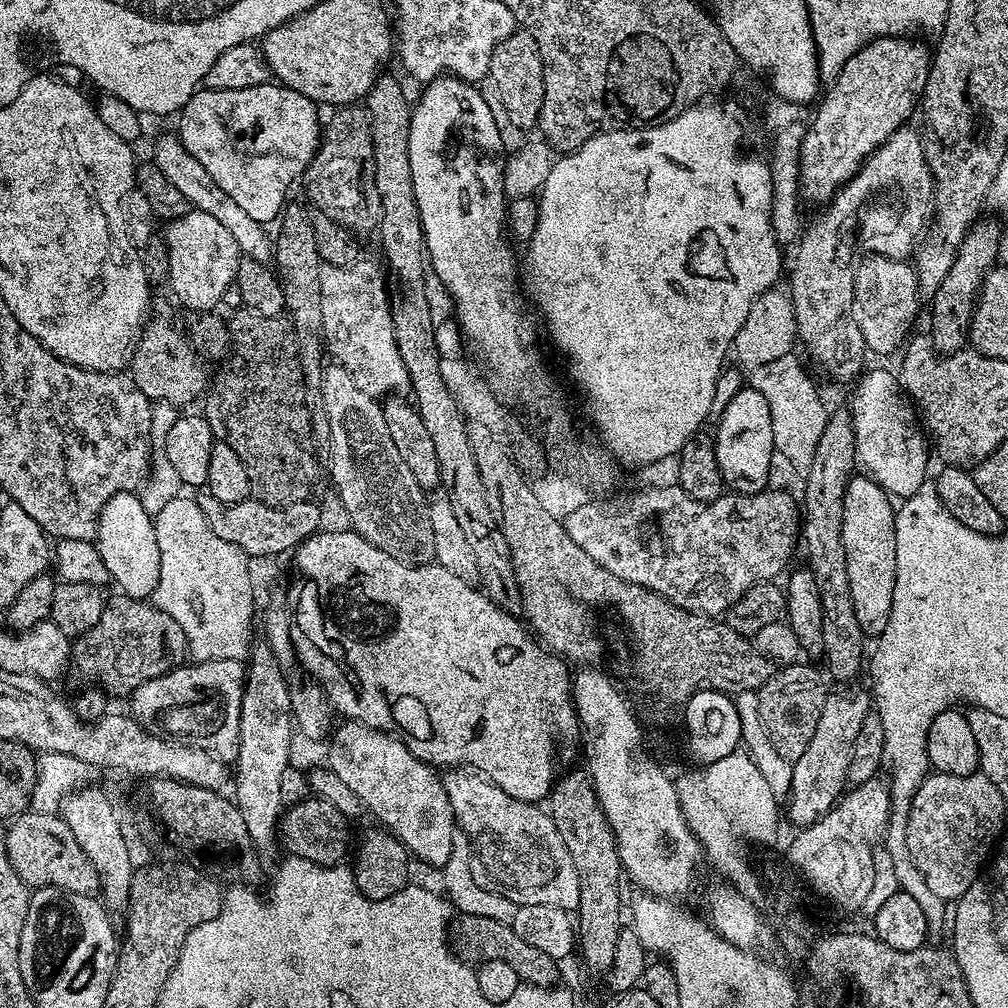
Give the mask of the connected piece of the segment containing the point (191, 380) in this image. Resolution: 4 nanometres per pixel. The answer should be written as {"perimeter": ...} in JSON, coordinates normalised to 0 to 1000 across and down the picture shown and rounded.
{"perimeter":[[[167,302],[157,306],[154,307],[150,316],[144,320],[143,329],[139,332],[135,344],[131,346],[130,375],[137,383],[137,387],[145,391],[147,397],[172,403],[193,402],[198,397],[194,388],[197,388],[203,374],[197,362],[191,357],[187,342],[183,341],[182,334],[176,332],[173,323],[176,311]]]}

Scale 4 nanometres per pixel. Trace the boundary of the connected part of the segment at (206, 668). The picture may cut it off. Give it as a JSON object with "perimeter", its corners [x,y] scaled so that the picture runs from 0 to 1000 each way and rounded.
{"perimeter":[[[200,655],[188,658],[188,660],[188,663],[172,662],[157,673],[141,677],[141,681],[131,686],[129,709],[136,718],[148,724],[154,723],[153,720],[156,718],[160,722],[156,722],[160,727],[171,732],[182,732],[212,747],[221,755],[227,755],[234,748],[238,701],[244,670],[243,660],[237,655]]]}

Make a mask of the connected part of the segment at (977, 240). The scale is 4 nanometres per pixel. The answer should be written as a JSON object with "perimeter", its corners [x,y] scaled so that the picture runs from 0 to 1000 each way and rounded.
{"perimeter":[[[972,216],[960,227],[948,250],[946,262],[942,264],[938,279],[923,295],[923,332],[929,348],[934,351],[951,349],[957,344],[960,331],[960,320],[964,317],[964,310],[971,297],[977,272],[991,259],[991,242],[995,225],[993,221],[982,216]]]}

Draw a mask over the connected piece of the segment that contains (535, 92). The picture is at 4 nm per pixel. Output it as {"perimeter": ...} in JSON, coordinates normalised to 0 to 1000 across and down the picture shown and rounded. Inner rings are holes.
{"perimeter":[[[513,30],[490,50],[484,66],[487,86],[496,93],[500,115],[512,127],[531,128],[536,121],[540,96],[540,63],[532,39],[524,32]]]}

